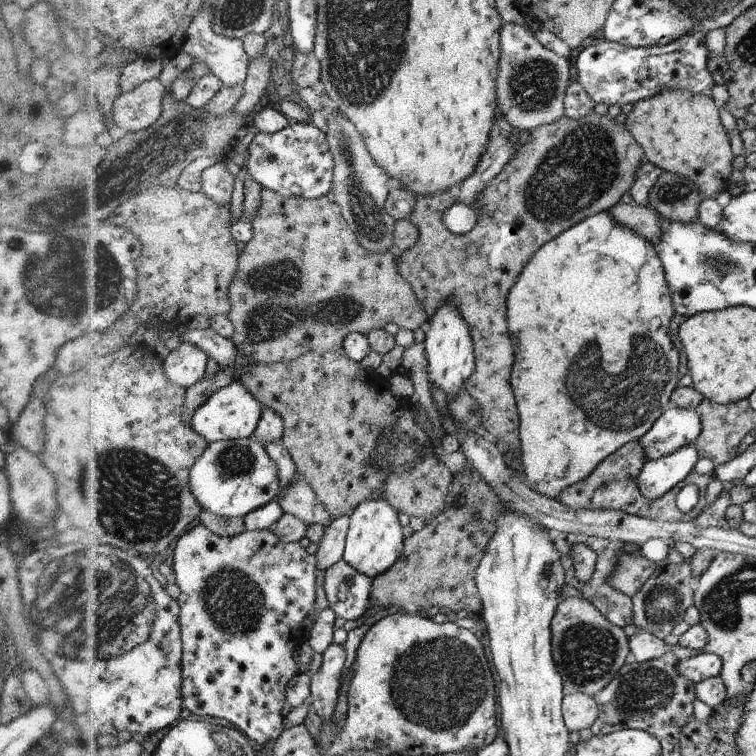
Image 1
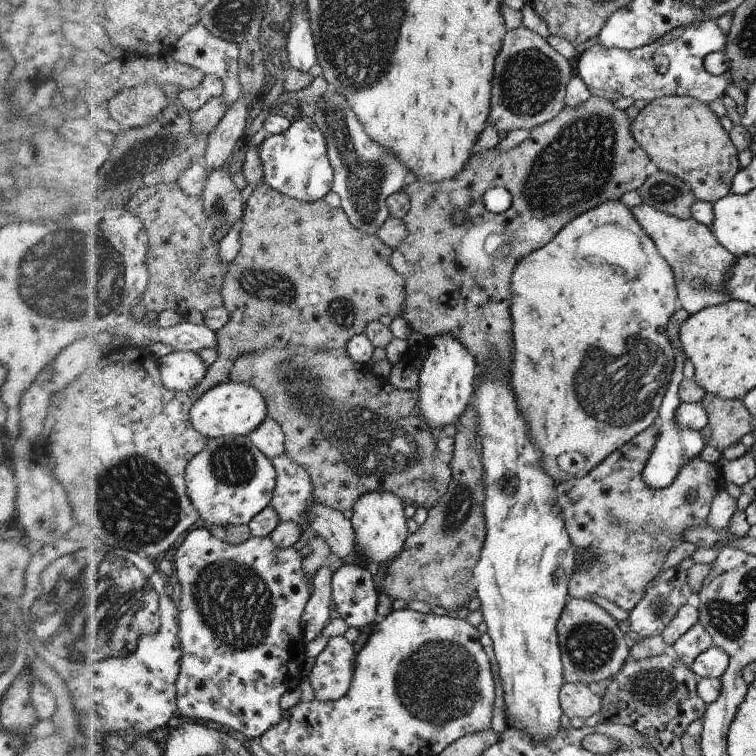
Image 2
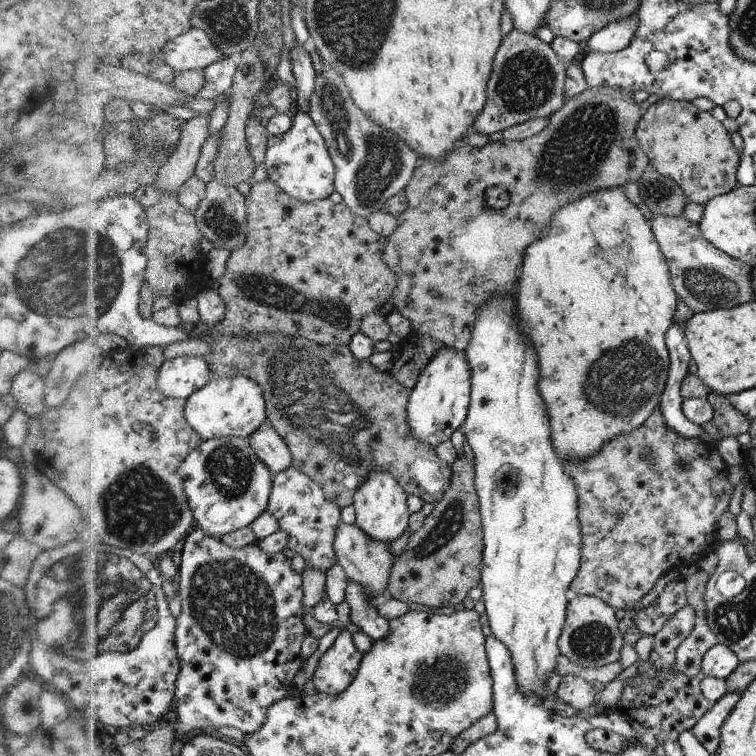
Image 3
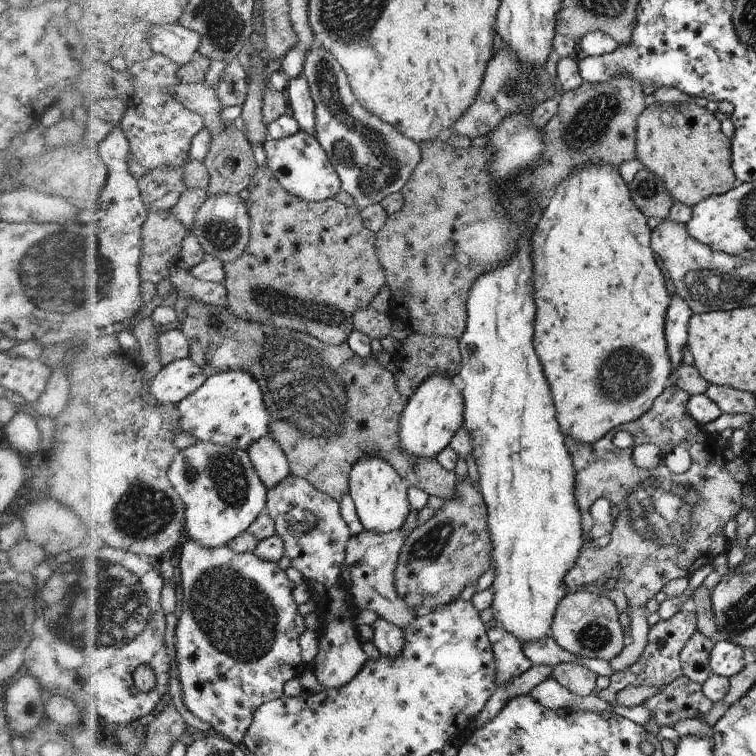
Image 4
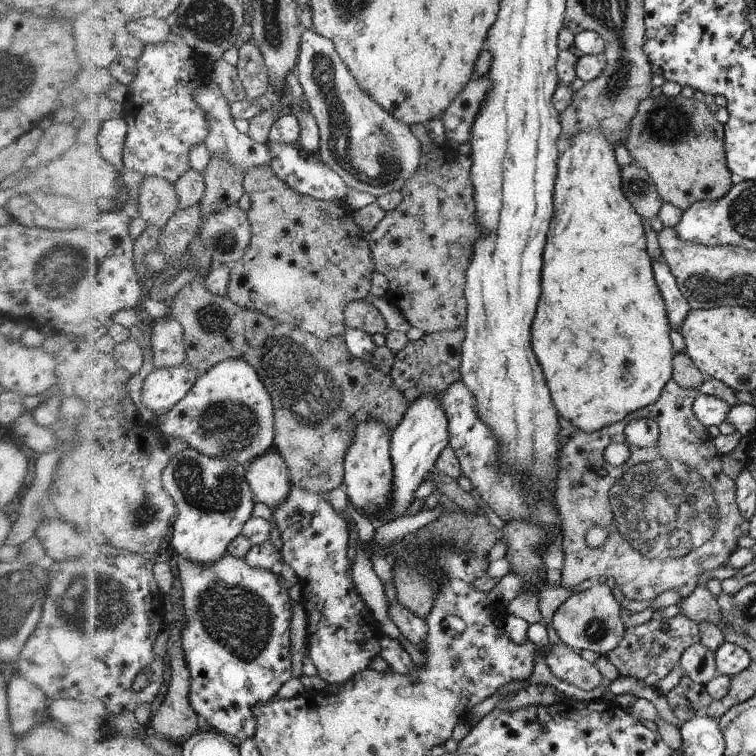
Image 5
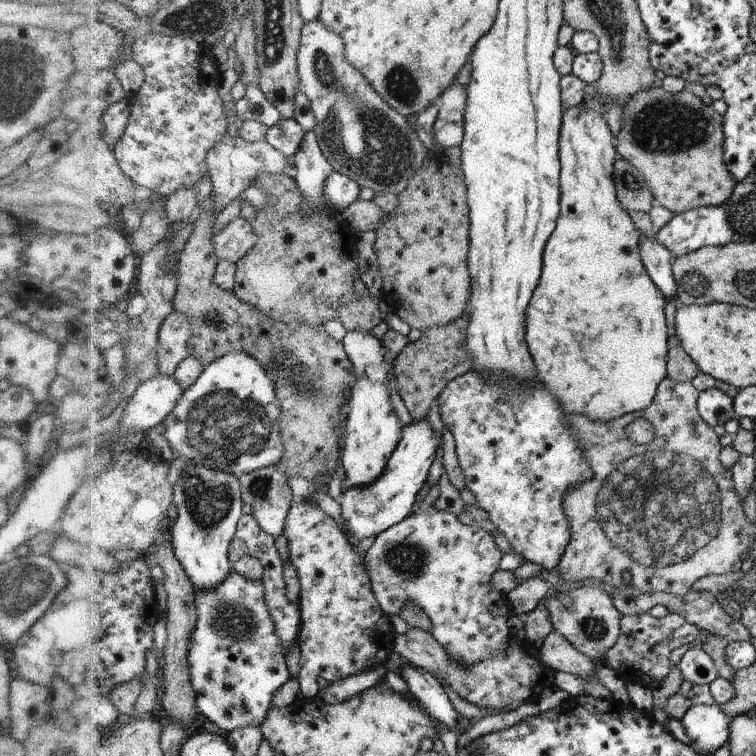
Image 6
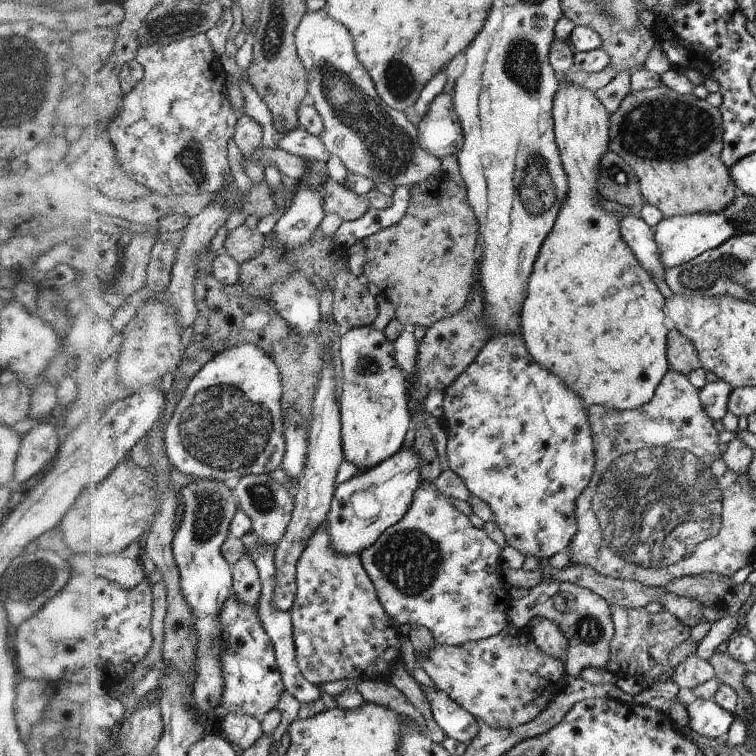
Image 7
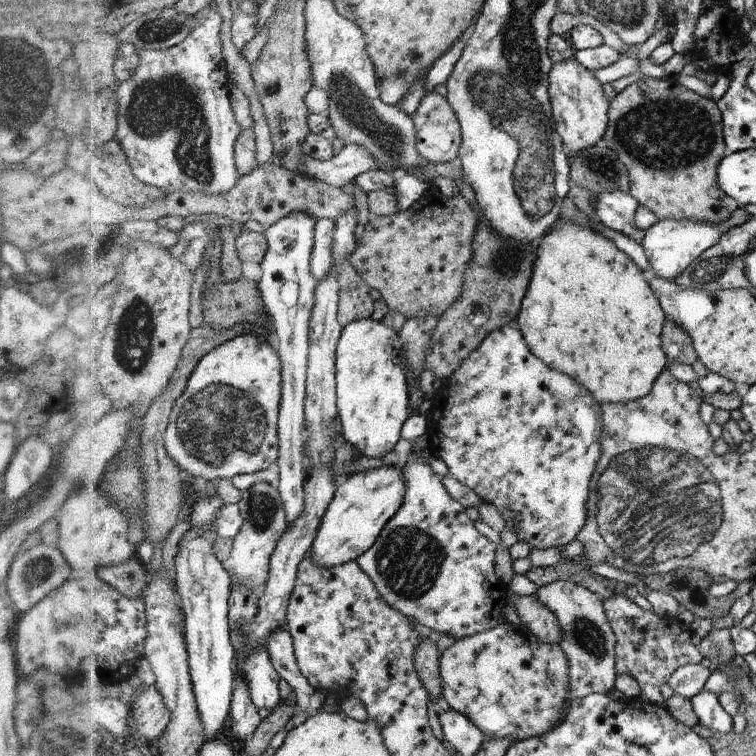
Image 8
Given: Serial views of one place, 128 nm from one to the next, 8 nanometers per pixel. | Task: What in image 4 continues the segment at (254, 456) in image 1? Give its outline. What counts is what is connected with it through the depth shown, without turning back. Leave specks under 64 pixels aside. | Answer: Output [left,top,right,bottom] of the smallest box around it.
[170,441,270,548]

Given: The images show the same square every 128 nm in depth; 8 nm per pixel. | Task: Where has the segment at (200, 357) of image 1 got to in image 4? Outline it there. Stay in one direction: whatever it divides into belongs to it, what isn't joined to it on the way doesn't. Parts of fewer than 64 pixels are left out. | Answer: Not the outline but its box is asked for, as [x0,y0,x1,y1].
[151,357,209,405]

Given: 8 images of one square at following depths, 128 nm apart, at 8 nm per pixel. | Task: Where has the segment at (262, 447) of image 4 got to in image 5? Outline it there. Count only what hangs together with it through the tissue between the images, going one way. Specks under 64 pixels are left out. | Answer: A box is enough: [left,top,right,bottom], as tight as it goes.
[248,448,294,510]

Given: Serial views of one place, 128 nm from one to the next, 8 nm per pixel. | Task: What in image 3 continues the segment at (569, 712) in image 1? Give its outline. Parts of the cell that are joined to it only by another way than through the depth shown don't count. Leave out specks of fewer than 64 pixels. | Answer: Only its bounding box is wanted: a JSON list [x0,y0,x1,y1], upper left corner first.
[554,674,597,714]

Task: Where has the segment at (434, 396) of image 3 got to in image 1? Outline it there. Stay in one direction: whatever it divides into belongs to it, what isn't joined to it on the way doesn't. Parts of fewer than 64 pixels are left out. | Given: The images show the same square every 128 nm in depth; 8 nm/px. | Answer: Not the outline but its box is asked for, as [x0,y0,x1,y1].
[423,302,476,398]

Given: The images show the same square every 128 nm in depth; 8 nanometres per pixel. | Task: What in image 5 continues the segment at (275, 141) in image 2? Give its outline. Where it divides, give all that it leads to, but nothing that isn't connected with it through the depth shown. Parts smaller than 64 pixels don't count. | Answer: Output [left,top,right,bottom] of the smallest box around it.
[269,142,348,203]

